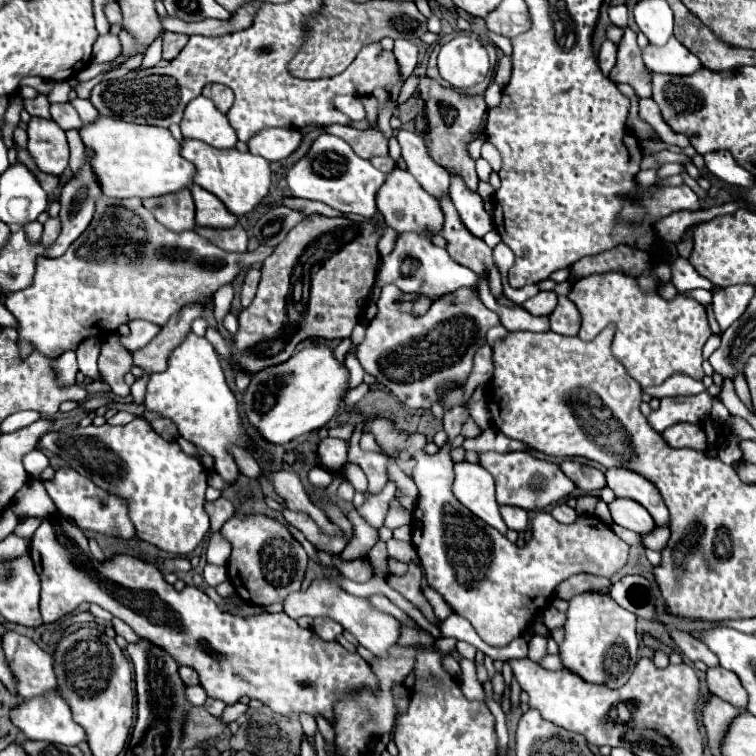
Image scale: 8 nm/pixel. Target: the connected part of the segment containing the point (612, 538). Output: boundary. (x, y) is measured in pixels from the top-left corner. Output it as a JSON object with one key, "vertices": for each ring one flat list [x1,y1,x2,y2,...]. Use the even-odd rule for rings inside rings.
{"vertices":[[484,400,472,404,470,410,468,406,470,402,444,410,448,442,440,448,440,452,433,442,426,444,422,434,410,434,396,428,390,418,364,420,362,432,372,432,384,452,408,452,408,456,412,456,416,462,412,476,418,486,418,504,412,520,412,542,422,560,428,586,434,588,458,616,464,616,486,644,504,648,514,638,522,636,532,620,548,608,548,602,562,580,578,573,610,578,624,568,630,547,594,516,578,516,574,524,562,524,554,516,538,512,538,516,532,520,530,542,524,548,518,548,498,530,462,506,452,492,454,462,448,458,448,444,460,434,470,416,482,430,492,426],[612,560,620,564,612,564]]}

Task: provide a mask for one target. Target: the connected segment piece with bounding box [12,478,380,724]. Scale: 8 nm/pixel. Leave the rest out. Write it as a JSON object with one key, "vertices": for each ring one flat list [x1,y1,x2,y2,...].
{"vertices":[[30,478,20,492,14,496,14,514,18,518,34,516,40,520,38,530,30,542,30,556,34,560,34,568,42,580,42,598,40,612,44,622,56,622,70,614,80,602,96,602,106,608,112,616,124,620,138,636,148,638,152,644,162,646,170,652,178,664,192,666,200,674,200,684,206,688,210,698,218,698,226,704,238,702,242,696,250,696,252,700,260,700,264,706,282,716,324,716,330,724,334,724,334,706,340,698,360,692,380,692,380,682,372,672,370,664,360,656,348,652,338,642,324,642,312,630,304,630,292,620,288,614,256,614,256,616,232,616,222,612,202,590,196,586,186,586,182,592,176,592,162,576,162,572,128,554,114,554,104,562,96,560,88,552,88,538,76,524,56,512,52,498,46,494,42,480]]}

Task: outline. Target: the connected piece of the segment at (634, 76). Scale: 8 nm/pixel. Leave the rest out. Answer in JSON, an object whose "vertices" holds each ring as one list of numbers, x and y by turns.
{"vertices":[[626,26,624,36,618,44,618,62,610,72,610,78,620,84,630,84,640,98,650,98,652,88,650,88,650,72,644,66,642,51,636,44,636,32]]}

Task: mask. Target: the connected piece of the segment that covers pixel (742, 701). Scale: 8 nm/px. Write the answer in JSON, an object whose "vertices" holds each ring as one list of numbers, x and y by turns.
{"vertices":[[708,668,708,688,718,698,730,702,732,706,738,706,740,710,748,704,748,694,744,692,744,686,740,686,740,678,734,672,728,672,726,668]]}

